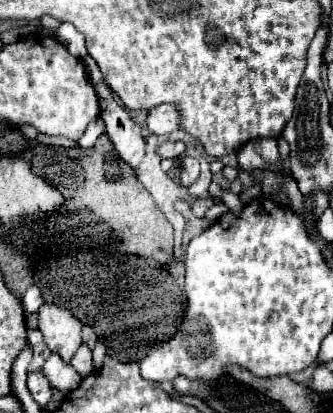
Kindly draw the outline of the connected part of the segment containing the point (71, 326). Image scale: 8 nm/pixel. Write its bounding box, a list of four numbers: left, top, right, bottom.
[39,304,81,362]

